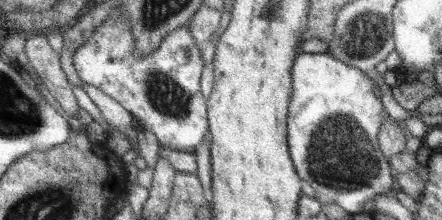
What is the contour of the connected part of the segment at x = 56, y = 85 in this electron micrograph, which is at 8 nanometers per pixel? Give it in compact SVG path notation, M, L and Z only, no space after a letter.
M32 32L25 42L28 63L42 79L51 95L67 115L78 115L80 106L75 98L72 85L61 68L59 53L52 50L47 38L41 32Z

